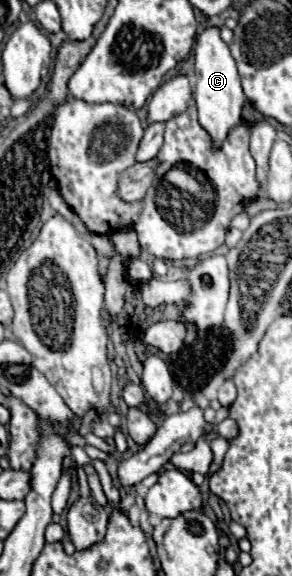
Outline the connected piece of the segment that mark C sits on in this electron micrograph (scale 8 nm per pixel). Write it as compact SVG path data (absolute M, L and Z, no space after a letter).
M206 27L196 37L194 57L196 57L194 101L196 101L196 107L198 107L198 121L208 131L214 149L220 149L220 145L228 137L230 129L242 123L242 109L244 109L246 97L242 93L240 75L238 75L238 69L236 69L236 63L230 55L228 45L220 39L218 27Z

